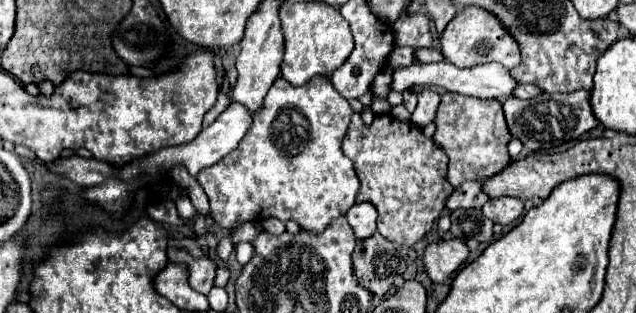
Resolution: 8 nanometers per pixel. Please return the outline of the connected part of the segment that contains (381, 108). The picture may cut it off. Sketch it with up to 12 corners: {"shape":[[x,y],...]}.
{"shape":[[372,86],[370,92],[373,101],[370,106],[376,115],[390,113],[388,100],[379,99],[374,94]]}

